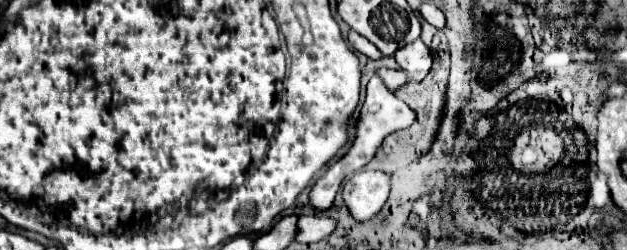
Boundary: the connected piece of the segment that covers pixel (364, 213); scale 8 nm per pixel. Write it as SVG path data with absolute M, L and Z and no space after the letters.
M360 170L352 174L344 188L342 196L352 216L358 222L370 220L382 210L390 194L390 176L378 170Z

